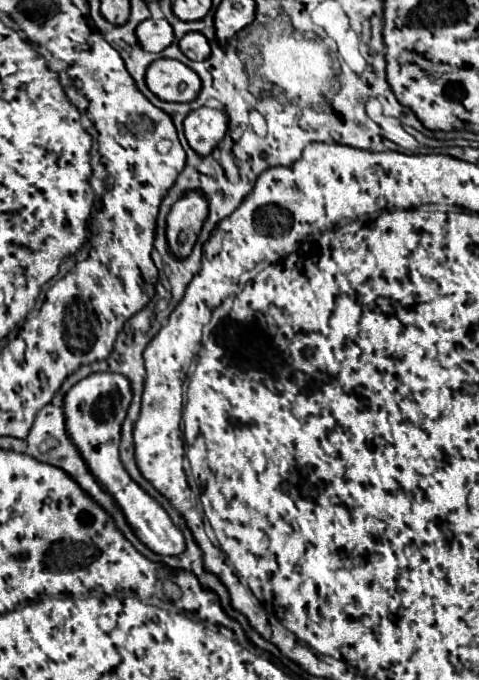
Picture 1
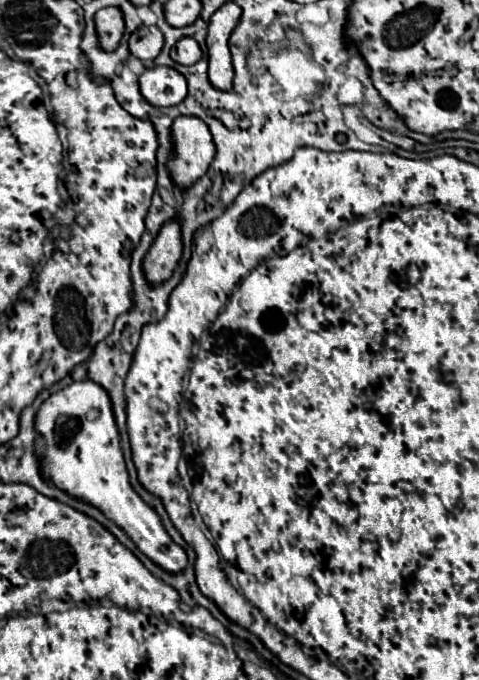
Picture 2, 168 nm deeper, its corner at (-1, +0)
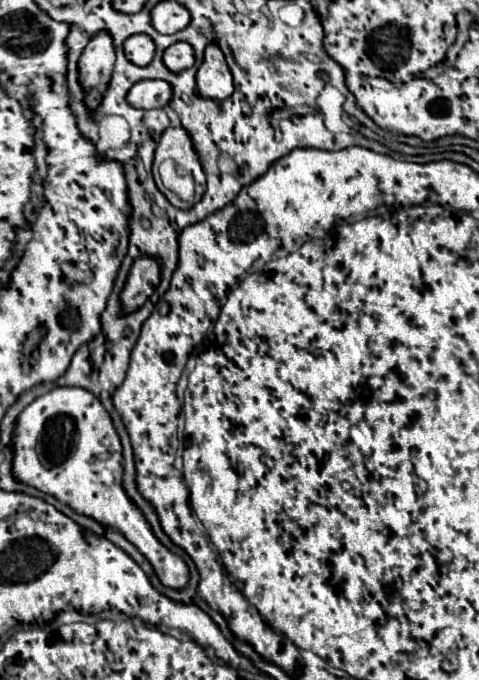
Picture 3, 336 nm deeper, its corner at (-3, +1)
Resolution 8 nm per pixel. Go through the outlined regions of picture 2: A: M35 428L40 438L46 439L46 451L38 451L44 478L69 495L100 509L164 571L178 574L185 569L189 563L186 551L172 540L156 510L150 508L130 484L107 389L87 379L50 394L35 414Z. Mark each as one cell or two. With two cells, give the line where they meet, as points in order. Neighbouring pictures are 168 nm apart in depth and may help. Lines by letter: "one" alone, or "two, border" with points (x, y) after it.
A: one

